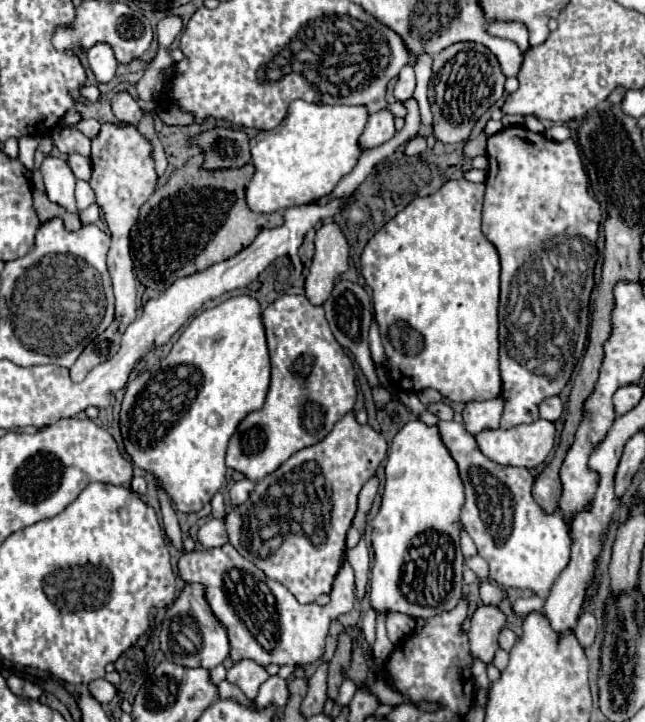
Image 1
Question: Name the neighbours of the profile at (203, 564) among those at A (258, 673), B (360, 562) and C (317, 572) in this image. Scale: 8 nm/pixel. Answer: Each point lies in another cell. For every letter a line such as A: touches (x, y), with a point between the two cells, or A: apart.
A: touches (251, 660)
B: touches (353, 578)
C: touches (267, 576)

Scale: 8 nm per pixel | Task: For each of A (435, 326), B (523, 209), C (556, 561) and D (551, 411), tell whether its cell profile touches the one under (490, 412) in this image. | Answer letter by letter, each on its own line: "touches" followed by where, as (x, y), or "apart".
A: touches (482, 401)
B: touches (502, 410)
C: touches (466, 431)
D: apart

